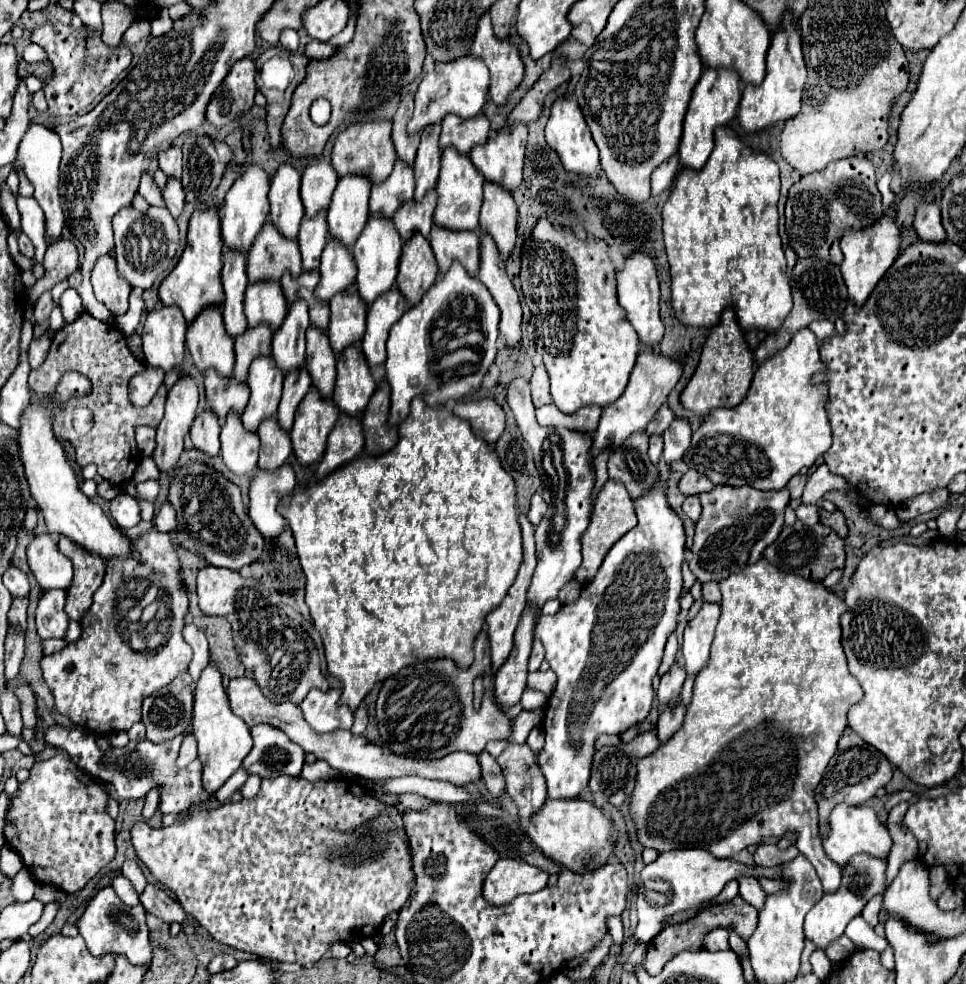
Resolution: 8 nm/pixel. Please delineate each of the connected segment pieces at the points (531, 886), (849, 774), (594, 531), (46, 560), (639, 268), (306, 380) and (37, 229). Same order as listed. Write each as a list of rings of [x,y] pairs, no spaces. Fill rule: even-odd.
[[[499,859],[487,875],[483,895],[491,905],[505,905],[521,893],[535,893],[547,885],[549,873],[523,859]]]
[[[845,733],[839,739],[837,753],[829,761],[829,765],[815,789],[815,799],[819,805],[819,833],[823,835],[829,829],[827,817],[837,803],[863,805],[867,799],[871,799],[875,795],[875,791],[879,787],[883,787],[891,781],[891,775],[893,775],[891,763],[887,761],[887,757],[883,753],[879,753],[873,745],[865,743],[857,733]]]
[[[609,479],[609,481],[601,487],[601,491],[599,491],[599,495],[597,495],[597,499],[595,499],[595,507],[593,507],[593,513],[591,513],[589,527],[587,527],[587,531],[583,531],[583,535],[581,535],[583,563],[579,565],[579,571],[575,573],[575,577],[577,577],[577,581],[579,581],[581,585],[589,583],[589,581],[595,577],[599,565],[603,563],[605,553],[607,553],[631,527],[635,527],[635,523],[637,523],[637,517],[635,517],[635,509],[633,509],[633,499],[627,495],[627,489],[623,487],[623,483],[615,483],[613,479]]]
[[[35,535],[27,547],[27,559],[41,589],[67,589],[71,585],[71,561],[57,551],[57,543],[49,535]]]
[[[637,249],[633,251],[627,259],[623,269],[617,273],[617,295],[619,295],[619,305],[625,309],[629,323],[635,327],[641,345],[645,347],[657,347],[663,339],[663,323],[659,317],[659,279],[655,271],[653,259]]]
[[[303,367],[303,371],[291,371],[291,375],[285,375],[283,397],[281,397],[279,411],[277,411],[277,419],[283,429],[289,431],[293,427],[295,411],[297,411],[301,399],[305,397],[305,393],[309,391],[309,387],[311,387],[311,375],[307,375],[305,367]]]
[[[17,197],[17,209],[21,213],[21,225],[23,225],[23,233],[29,235],[29,239],[35,245],[35,263],[43,261],[47,243],[45,243],[45,219],[43,219],[43,209],[39,207],[39,203],[29,197]]]

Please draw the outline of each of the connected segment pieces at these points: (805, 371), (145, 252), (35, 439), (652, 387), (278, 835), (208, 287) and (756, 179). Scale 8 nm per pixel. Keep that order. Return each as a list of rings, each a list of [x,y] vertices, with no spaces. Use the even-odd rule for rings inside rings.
[[[803,329],[795,333],[795,339],[791,339],[779,355],[771,355],[763,367],[757,367],[751,389],[739,405],[727,409],[719,407],[703,417],[699,429],[693,433],[689,451],[683,455],[683,463],[701,475],[707,475],[707,479],[715,485],[751,485],[761,491],[783,489],[793,475],[797,475],[803,467],[813,467],[815,459],[825,455],[831,447],[831,427],[823,407],[827,401],[827,387],[811,385],[811,375],[821,369],[823,361],[813,331]]]
[[[127,207],[113,217],[113,231],[115,231],[115,259],[119,273],[135,289],[149,289],[155,283],[155,279],[167,271],[171,259],[175,257],[179,245],[179,229],[175,219],[165,207],[149,207],[147,213]]]
[[[67,373],[67,375],[63,375],[63,379],[57,387],[57,395],[55,395],[53,403],[43,405],[39,401],[31,401],[29,409],[23,415],[21,429],[19,429],[19,447],[21,447],[23,465],[25,465],[25,475],[27,475],[27,481],[31,487],[31,495],[45,517],[49,533],[65,535],[65,537],[73,539],[75,543],[79,543],[81,547],[85,547],[87,551],[101,555],[103,559],[129,557],[131,555],[131,547],[129,547],[131,539],[121,535],[121,531],[109,521],[109,517],[101,511],[101,507],[91,503],[91,499],[87,499],[79,491],[75,471],[67,463],[59,441],[53,439],[51,419],[53,419],[55,411],[59,409],[59,405],[73,395],[87,395],[87,391],[91,391],[91,383],[83,375]]]
[[[641,349],[627,383],[627,391],[623,391],[623,395],[615,403],[611,403],[611,407],[605,407],[601,415],[601,421],[593,439],[591,455],[595,457],[607,445],[619,447],[633,431],[643,431],[647,423],[653,419],[653,415],[657,413],[657,409],[667,401],[667,395],[671,393],[675,383],[681,379],[681,373],[683,373],[683,365],[677,359],[661,355],[659,351]]]
[[[279,775],[275,779],[263,779],[259,793],[253,799],[241,799],[239,803],[223,803],[217,809],[203,809],[193,811],[189,815],[183,815],[179,821],[175,821],[171,827],[153,829],[145,821],[135,823],[131,829],[131,843],[135,847],[137,857],[147,865],[147,869],[173,893],[177,893],[177,899],[185,913],[197,921],[215,941],[235,947],[239,951],[255,953],[257,957],[265,961],[279,961],[279,963],[299,963],[303,967],[311,967],[317,963],[327,951],[329,945],[335,941],[353,943],[365,937],[373,937],[379,931],[379,925],[383,923],[385,915],[391,911],[399,911],[403,903],[409,897],[409,889],[413,883],[413,871],[411,871],[411,855],[407,849],[407,837],[403,831],[401,811],[397,811],[393,805],[379,803],[373,793],[351,779],[319,779],[319,783],[309,783],[305,779],[291,779],[287,775]]]
[[[209,207],[195,211],[189,219],[189,233],[185,251],[177,263],[177,267],[167,275],[167,279],[159,287],[159,299],[163,305],[179,305],[187,323],[191,323],[199,311],[207,305],[221,305],[223,303],[223,285],[219,267],[223,251],[223,237],[219,235],[219,209]]]
[[[731,127],[715,131],[715,151],[707,159],[707,167],[699,171],[683,171],[675,177],[669,199],[663,207],[663,239],[671,267],[671,307],[685,325],[713,327],[725,307],[735,307],[739,325],[747,329],[761,327],[775,331],[791,311],[791,285],[787,263],[777,231],[777,199],[779,199],[779,165],[765,153],[747,147]]]

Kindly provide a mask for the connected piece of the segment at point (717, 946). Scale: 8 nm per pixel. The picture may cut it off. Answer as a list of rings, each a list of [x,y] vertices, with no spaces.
[[[716,927],[711,930],[711,933],[705,935],[705,939],[703,939],[703,947],[705,947],[705,950],[711,952],[727,950],[730,949],[728,939],[728,930],[723,927]]]

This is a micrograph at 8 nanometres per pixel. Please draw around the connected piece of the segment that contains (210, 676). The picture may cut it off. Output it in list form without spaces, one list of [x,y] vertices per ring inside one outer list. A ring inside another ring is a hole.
[[[209,659],[209,665],[201,671],[201,677],[195,685],[193,733],[199,741],[199,759],[203,763],[203,787],[209,793],[215,793],[241,767],[241,761],[253,747],[253,739],[243,719],[233,715],[227,693],[221,685],[221,673],[213,659]]]

